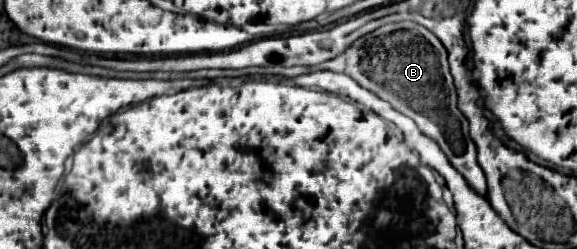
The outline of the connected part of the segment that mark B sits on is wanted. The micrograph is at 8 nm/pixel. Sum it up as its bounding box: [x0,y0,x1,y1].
[240,21,486,197]

